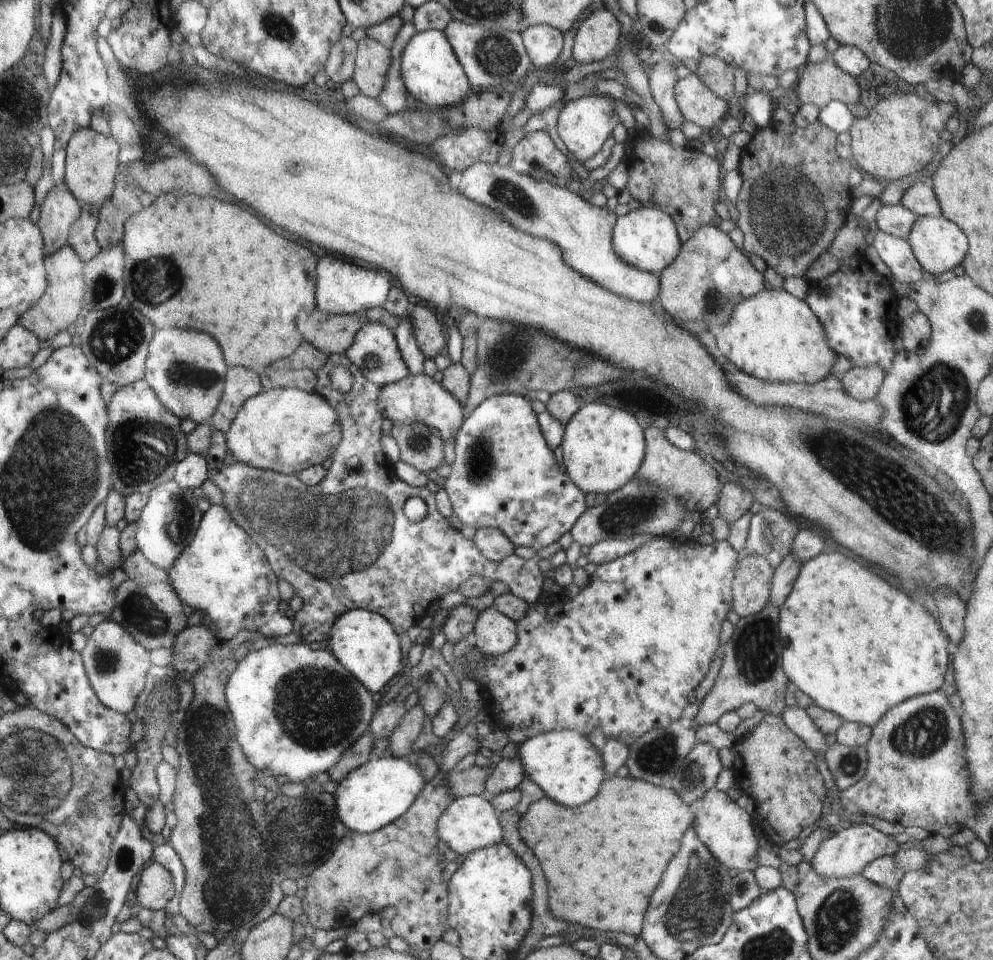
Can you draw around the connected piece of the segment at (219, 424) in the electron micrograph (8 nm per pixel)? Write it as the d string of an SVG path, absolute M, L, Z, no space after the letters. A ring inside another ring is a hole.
M230 368L227 372L227 387L219 410L212 420L215 428L228 434L243 408L243 404L262 392L256 371L248 368Z

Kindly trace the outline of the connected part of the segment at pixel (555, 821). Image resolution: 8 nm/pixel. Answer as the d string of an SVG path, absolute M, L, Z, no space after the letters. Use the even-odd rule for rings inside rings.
M617 775L606 777L603 786L600 796L584 804L580 812L576 808L570 812L570 808L546 796L533 802L519 820L519 833L544 868L548 880L548 908L554 918L592 930L624 932L640 937L650 896L660 884L668 862L676 856L682 837L695 822L696 816L691 806L670 786ZM566 812L570 812L568 828L574 832L566 832ZM548 822L554 832L552 842L548 838Z

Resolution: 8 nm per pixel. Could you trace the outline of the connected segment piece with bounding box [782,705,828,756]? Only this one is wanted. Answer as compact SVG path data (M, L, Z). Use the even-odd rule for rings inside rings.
M786 705L782 715L786 726L796 736L800 736L812 752L816 752L818 756L822 756L828 750L828 746L826 746L826 741L824 740L825 735L812 722L812 719L806 714L805 709L798 707L798 705Z

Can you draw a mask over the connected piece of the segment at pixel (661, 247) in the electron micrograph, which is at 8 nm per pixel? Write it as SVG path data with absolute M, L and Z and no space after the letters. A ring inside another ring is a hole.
M641 207L620 216L614 230L615 251L622 260L641 271L660 275L676 260L682 250L682 241L678 238L678 225L667 212L654 207Z

